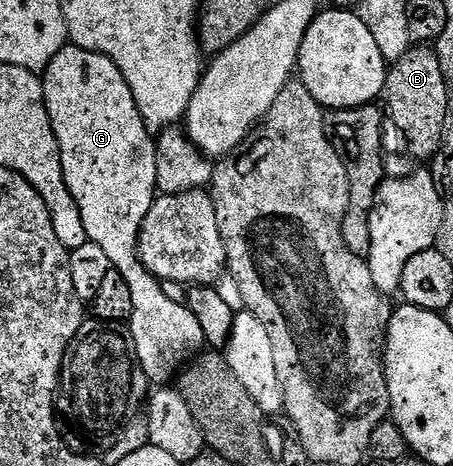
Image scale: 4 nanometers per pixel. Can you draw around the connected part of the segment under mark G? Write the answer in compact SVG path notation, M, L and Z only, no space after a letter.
M68 43L66 48L51 59L47 68L43 69L41 79L43 101L59 147L59 165L63 171L63 181L73 202L79 207L79 217L83 223L82 235L90 243L101 246L112 269L119 272L121 278L125 278L125 282L129 282L129 294L133 297L129 327L135 359L139 361L152 385L170 385L176 379L177 369L186 365L189 358L204 351L207 339L201 330L201 322L197 322L186 303L178 304L167 298L161 281L139 258L139 231L145 222L145 214L149 214L157 198L156 141L153 139L153 133L145 126L143 115L137 110L125 78L117 70L115 63L100 52L90 52Z

